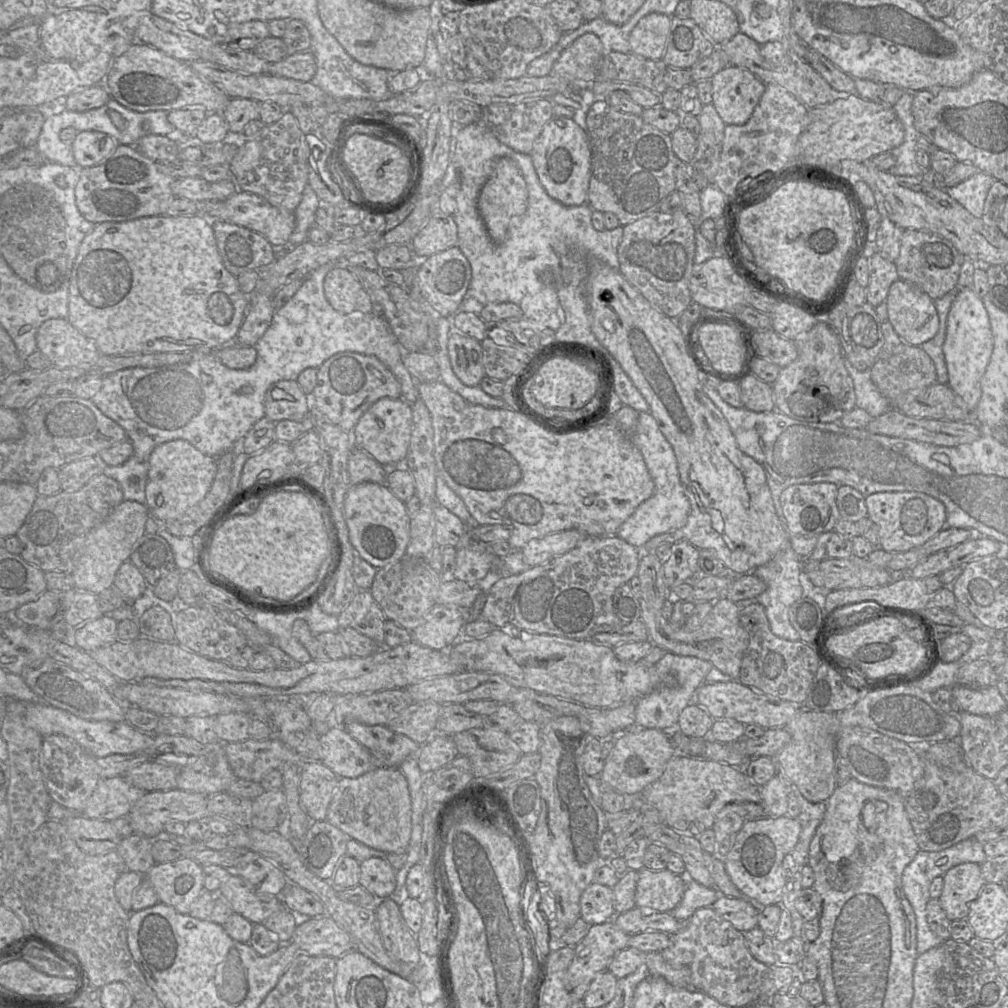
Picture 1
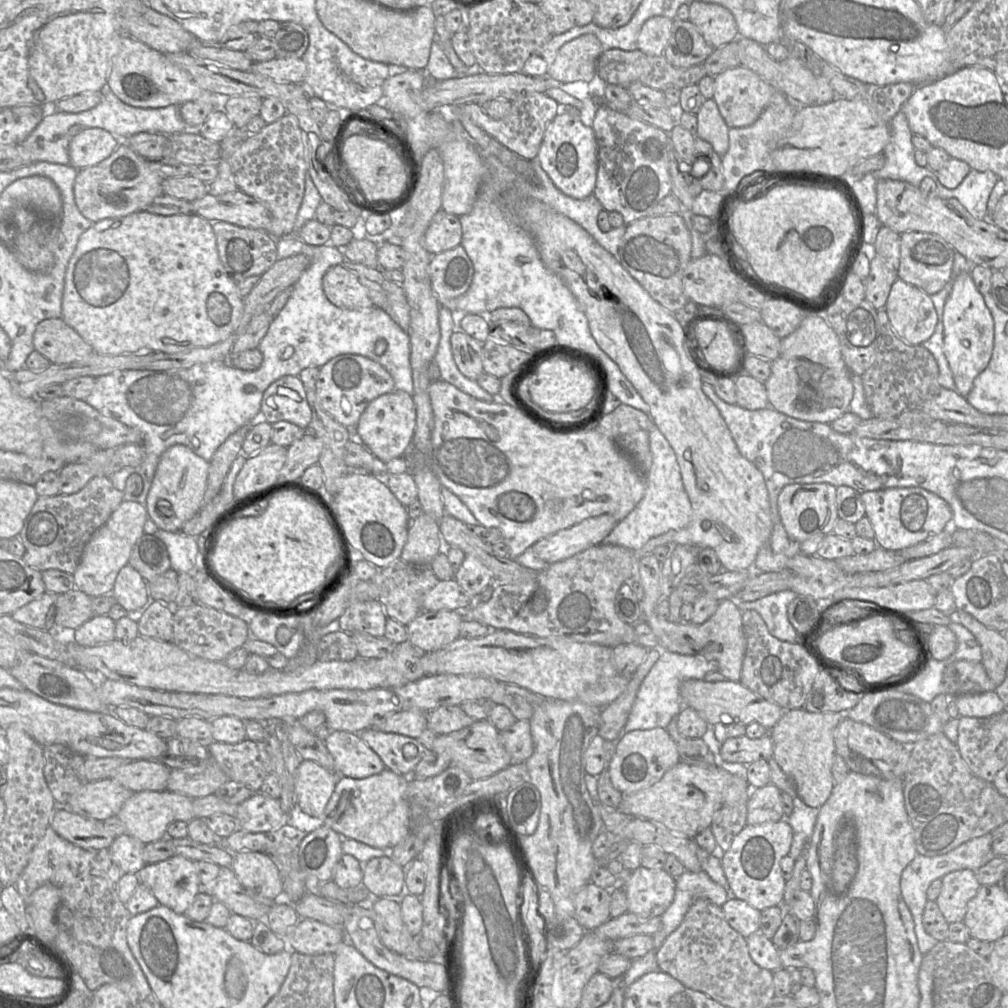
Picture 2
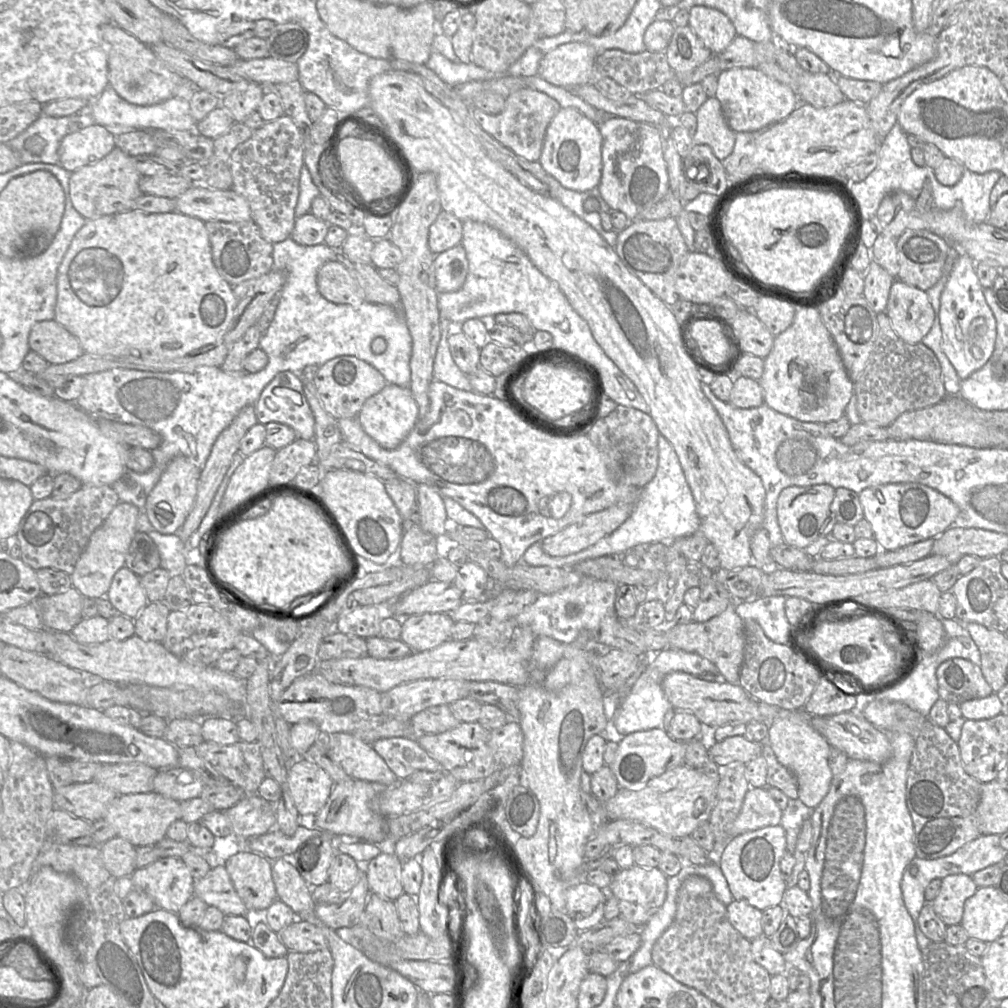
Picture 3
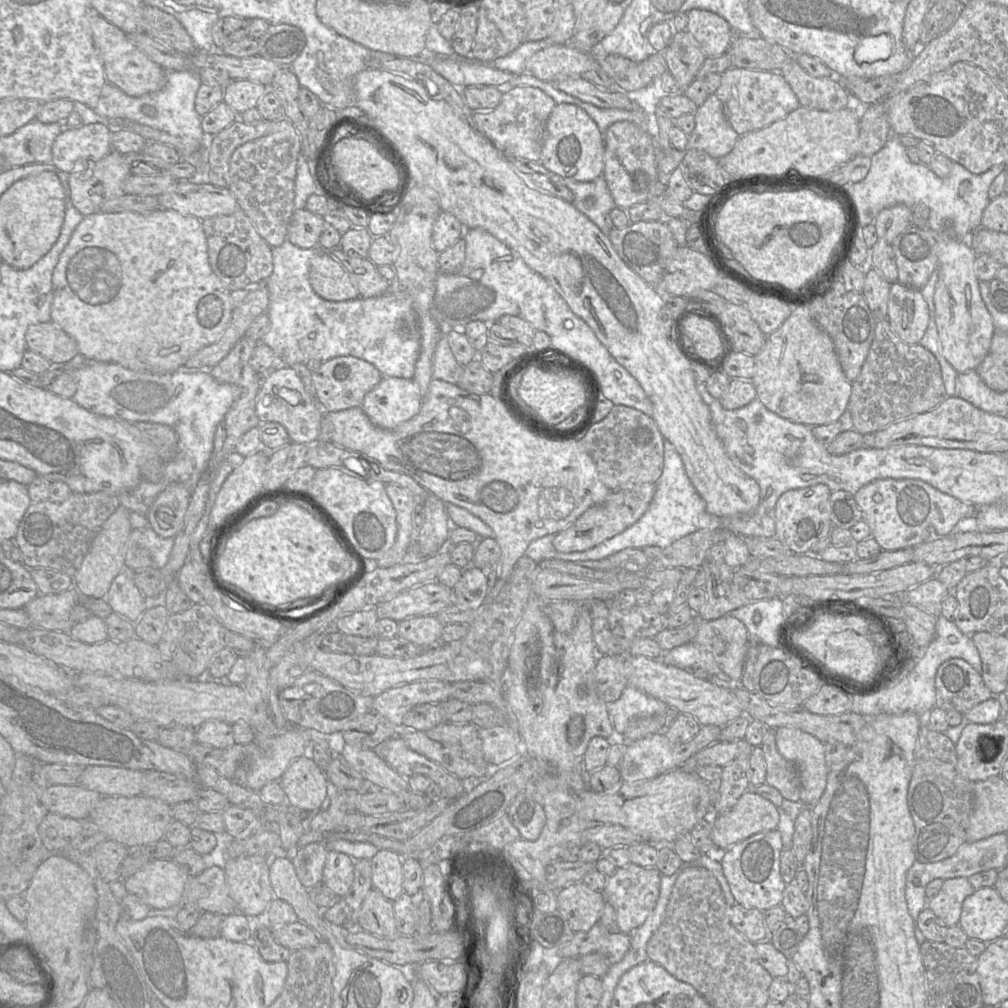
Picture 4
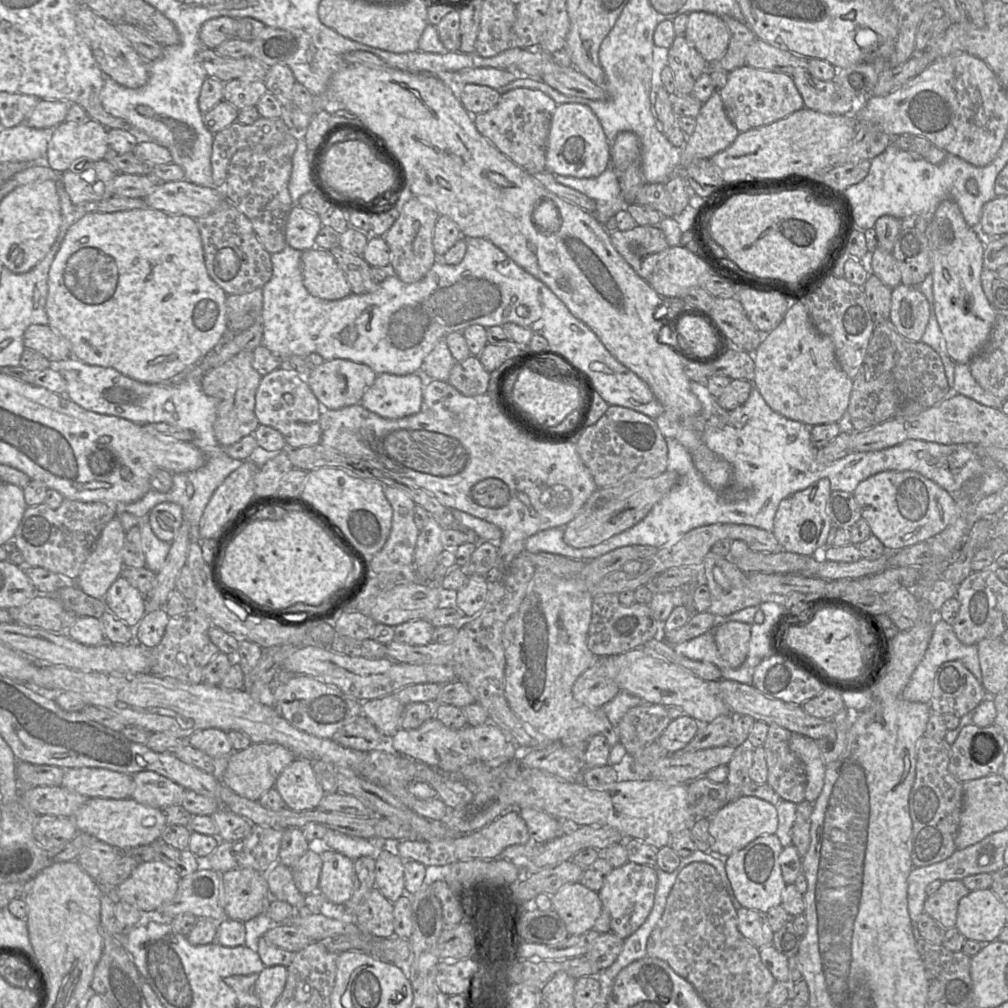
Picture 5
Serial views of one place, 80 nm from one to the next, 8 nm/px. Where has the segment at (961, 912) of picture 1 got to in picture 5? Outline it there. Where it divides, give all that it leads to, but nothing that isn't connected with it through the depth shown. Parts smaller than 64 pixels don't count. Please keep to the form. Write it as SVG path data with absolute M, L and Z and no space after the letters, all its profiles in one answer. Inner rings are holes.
M961 880L944 881L941 887L925 900L924 913L946 929L956 927L959 901L969 892Z

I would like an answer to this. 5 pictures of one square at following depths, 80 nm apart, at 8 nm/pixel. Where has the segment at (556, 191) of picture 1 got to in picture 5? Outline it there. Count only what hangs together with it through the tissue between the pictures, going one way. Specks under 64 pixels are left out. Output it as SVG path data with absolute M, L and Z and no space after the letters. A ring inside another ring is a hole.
M579 103L558 104L552 115L546 150L546 170L553 175L593 178L610 166L610 146L595 113Z

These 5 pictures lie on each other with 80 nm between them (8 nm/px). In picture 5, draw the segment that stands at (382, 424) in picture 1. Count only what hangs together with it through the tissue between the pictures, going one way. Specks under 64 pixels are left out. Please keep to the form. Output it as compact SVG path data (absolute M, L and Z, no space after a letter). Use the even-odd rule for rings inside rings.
M421 372L408 375L378 374L360 404L380 417L397 420L417 414L422 407L425 382Z

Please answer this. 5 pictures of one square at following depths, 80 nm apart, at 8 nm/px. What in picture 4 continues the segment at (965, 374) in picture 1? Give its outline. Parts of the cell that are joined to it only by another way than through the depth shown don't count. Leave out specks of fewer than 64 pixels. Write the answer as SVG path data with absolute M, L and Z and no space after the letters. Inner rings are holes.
M942 234L937 236L937 256L939 276L934 291L934 306L940 349L944 358L958 373L965 373L975 370L989 352L995 326L980 294L980 281L975 273L977 254L970 243Z

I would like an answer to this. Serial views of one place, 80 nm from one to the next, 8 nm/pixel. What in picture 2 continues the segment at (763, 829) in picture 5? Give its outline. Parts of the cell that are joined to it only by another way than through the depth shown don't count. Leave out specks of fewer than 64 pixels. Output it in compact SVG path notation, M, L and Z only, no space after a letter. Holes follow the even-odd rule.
M772 783L752 789L747 802L747 825L777 822L784 818L781 791Z

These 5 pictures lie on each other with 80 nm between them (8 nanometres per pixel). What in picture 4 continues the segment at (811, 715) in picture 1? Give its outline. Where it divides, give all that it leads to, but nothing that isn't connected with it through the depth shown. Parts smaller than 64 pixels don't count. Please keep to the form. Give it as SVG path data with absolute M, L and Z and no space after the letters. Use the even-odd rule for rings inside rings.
M792 727L775 729L779 753L798 769L800 801L805 807L815 805L825 791L828 768L825 763L824 743L813 735Z

